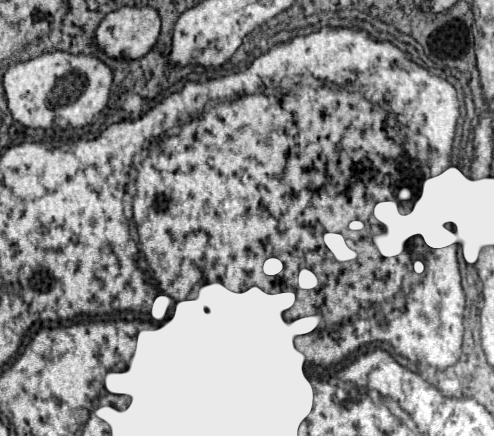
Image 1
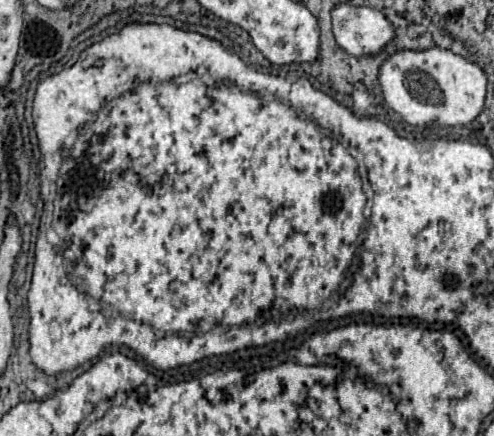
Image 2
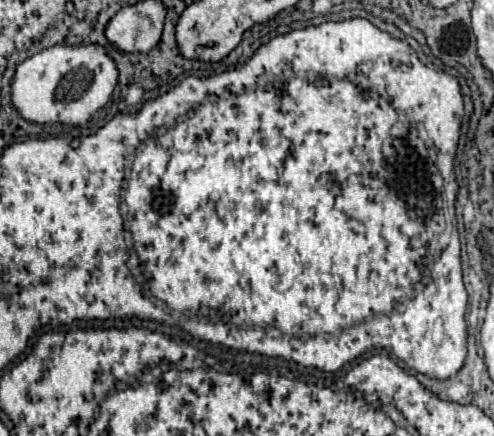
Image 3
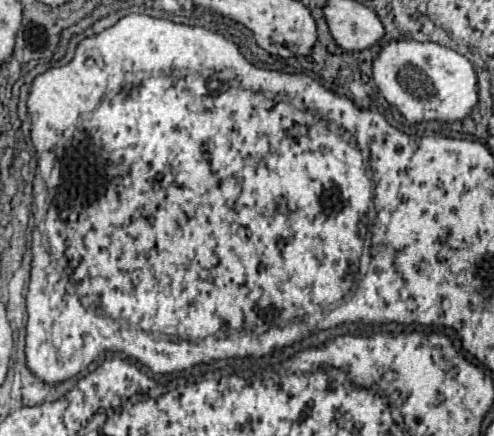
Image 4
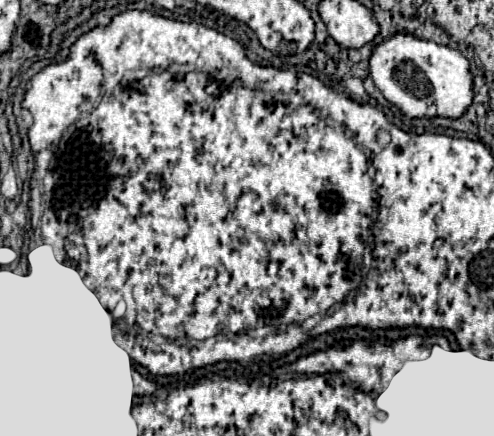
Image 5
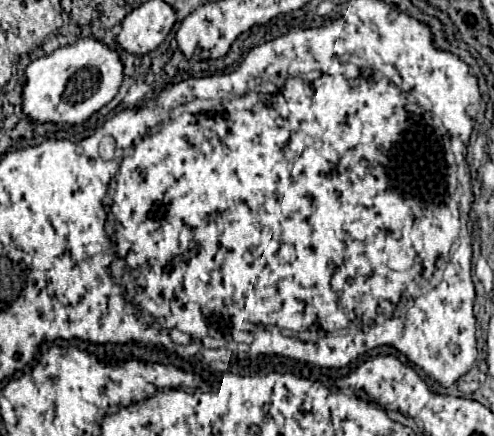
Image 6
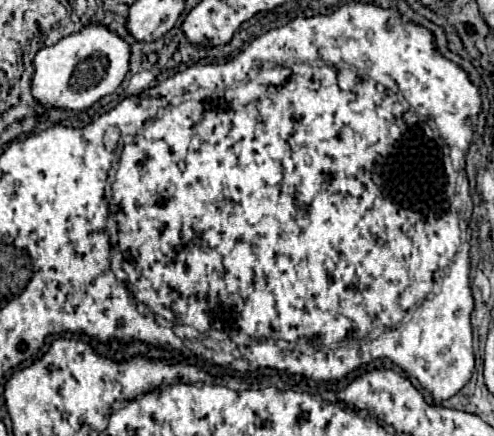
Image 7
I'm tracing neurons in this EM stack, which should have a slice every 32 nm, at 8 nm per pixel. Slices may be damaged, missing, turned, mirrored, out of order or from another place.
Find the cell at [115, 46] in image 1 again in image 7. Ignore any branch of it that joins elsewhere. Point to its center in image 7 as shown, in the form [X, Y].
[153, 15]

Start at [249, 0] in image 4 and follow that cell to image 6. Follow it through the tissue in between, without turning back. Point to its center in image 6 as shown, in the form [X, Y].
[207, 34]

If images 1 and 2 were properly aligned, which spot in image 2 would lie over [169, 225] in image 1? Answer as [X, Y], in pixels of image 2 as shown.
[324, 225]

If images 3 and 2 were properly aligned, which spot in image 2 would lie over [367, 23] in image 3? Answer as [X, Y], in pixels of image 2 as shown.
[126, 23]

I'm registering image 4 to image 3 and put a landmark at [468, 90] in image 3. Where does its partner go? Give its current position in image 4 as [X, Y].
[25, 90]

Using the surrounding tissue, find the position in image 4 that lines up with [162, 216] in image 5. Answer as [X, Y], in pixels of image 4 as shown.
[162, 216]

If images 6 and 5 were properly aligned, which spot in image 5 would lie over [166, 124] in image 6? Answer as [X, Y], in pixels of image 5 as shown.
[323, 114]

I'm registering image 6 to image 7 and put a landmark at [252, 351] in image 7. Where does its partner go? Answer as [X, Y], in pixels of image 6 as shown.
[256, 341]

